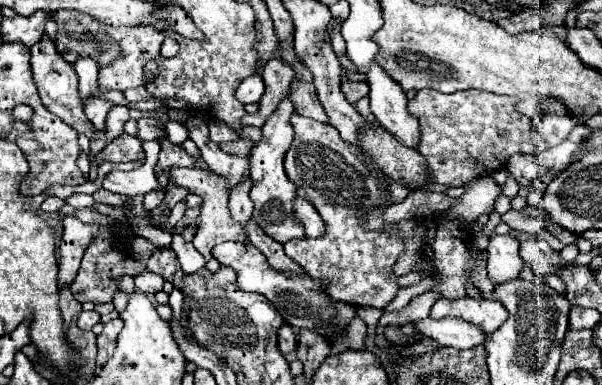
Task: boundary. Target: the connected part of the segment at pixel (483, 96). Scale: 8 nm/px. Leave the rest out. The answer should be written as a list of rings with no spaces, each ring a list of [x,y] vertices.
[[[422,89],[408,102],[410,112],[420,120],[422,136],[418,152],[428,160],[432,182],[462,186],[468,180],[490,176],[506,166],[512,154],[538,154],[548,146],[532,128],[528,116],[516,110],[516,100],[482,90],[462,90],[442,94],[434,89]]]

